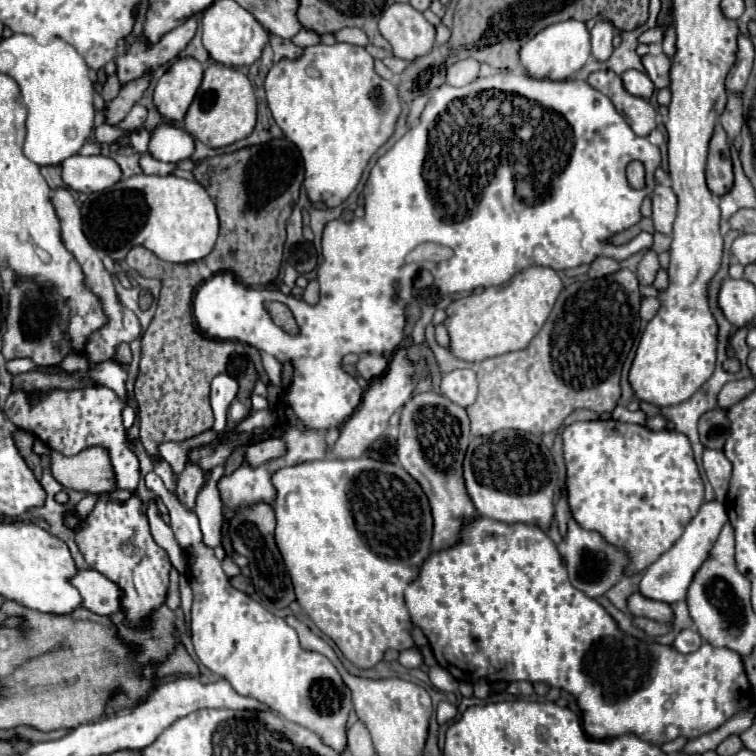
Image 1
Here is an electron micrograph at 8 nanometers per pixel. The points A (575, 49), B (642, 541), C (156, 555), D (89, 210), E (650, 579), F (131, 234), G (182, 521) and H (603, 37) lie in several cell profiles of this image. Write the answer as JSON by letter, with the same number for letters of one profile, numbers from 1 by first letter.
{"A":1,"B":2,"C":3,"D":4,"E":5,"F":4,"G":6,"H":7}

